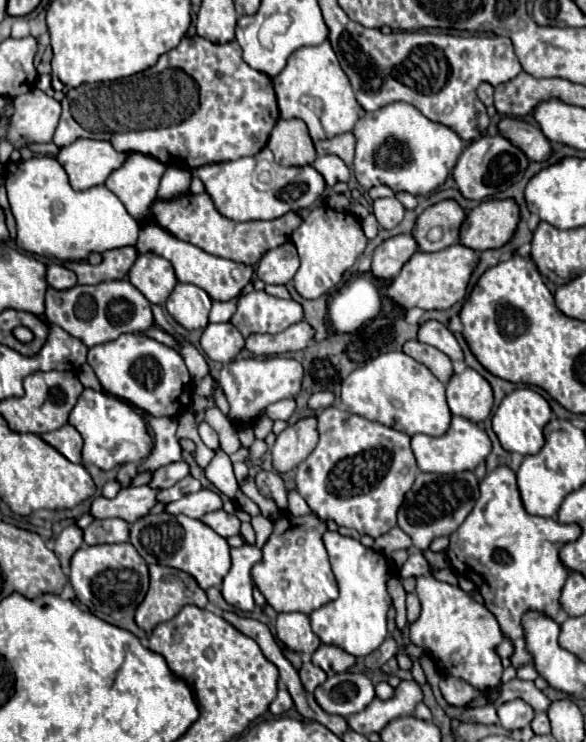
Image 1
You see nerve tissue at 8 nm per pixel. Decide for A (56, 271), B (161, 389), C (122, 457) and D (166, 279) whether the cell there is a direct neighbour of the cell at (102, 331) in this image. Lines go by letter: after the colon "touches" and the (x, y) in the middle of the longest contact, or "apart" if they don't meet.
A: touches (61, 289)
B: touches (115, 338)
C: apart
D: touches (139, 291)

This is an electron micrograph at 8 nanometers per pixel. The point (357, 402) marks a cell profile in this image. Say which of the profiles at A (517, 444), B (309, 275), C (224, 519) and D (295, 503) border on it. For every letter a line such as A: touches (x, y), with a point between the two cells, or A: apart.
A: apart
B: apart
C: apart
D: apart

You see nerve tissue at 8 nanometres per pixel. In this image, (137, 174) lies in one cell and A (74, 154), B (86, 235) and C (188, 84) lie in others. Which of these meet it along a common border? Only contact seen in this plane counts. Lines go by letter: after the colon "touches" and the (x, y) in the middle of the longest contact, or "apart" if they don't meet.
A: touches (115, 168)
B: touches (122, 203)
C: touches (149, 155)

